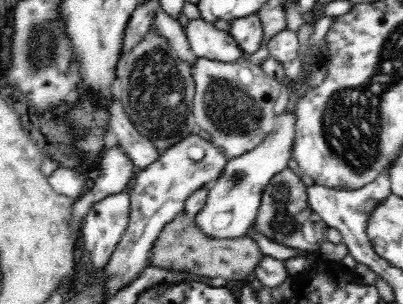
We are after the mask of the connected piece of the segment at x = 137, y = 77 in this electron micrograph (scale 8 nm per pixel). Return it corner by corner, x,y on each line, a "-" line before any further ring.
150,30
143,37
143,40
130,50
128,55
122,56
122,59
118,62
116,74
118,74
117,77
121,83
121,92
119,94
122,96
121,101
127,116
139,131
139,134
149,139
155,145
155,148
164,151
197,132
198,124
194,119
193,112
195,88
193,77
191,77
187,61
177,54
177,51
167,42
167,39
161,37
161,35
155,35

